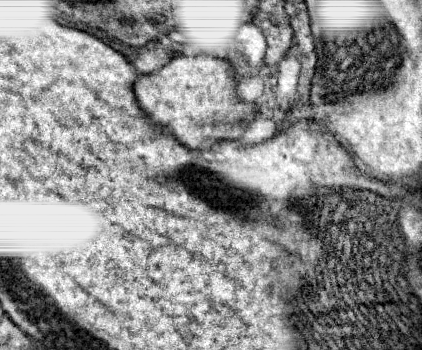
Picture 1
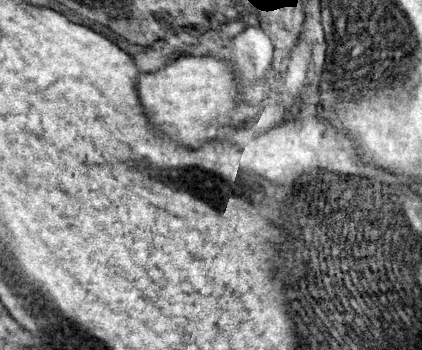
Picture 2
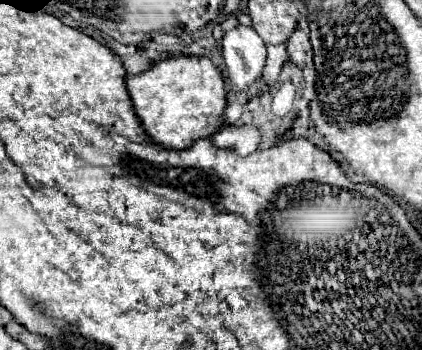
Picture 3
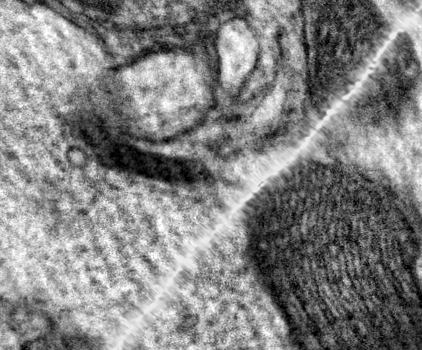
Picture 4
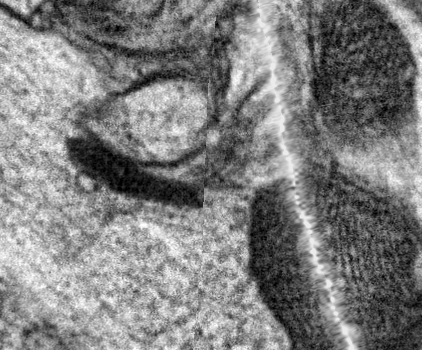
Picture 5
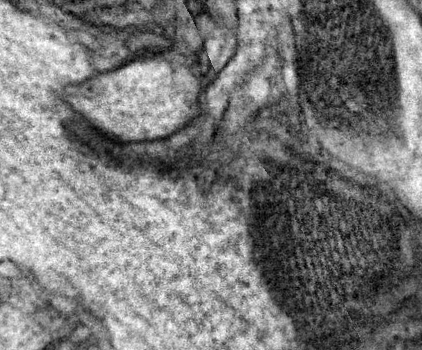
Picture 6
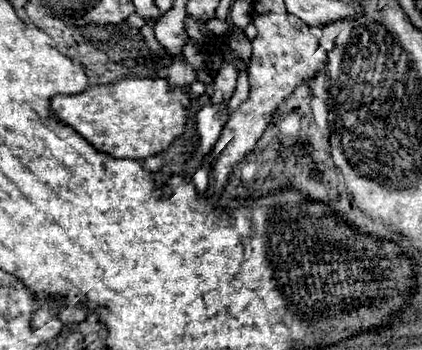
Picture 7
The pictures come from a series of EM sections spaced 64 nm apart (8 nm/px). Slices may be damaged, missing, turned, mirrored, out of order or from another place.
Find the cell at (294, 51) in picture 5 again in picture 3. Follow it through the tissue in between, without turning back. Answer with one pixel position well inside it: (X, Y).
(301, 52)

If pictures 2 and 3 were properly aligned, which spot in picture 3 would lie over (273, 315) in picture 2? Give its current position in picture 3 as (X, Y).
(271, 330)

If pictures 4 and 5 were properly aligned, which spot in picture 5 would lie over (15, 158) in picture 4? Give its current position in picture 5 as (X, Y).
(25, 184)

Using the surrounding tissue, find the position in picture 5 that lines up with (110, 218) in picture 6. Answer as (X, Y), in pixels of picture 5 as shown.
(112, 240)

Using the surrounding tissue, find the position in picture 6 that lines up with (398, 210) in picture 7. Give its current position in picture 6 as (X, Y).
(375, 176)

